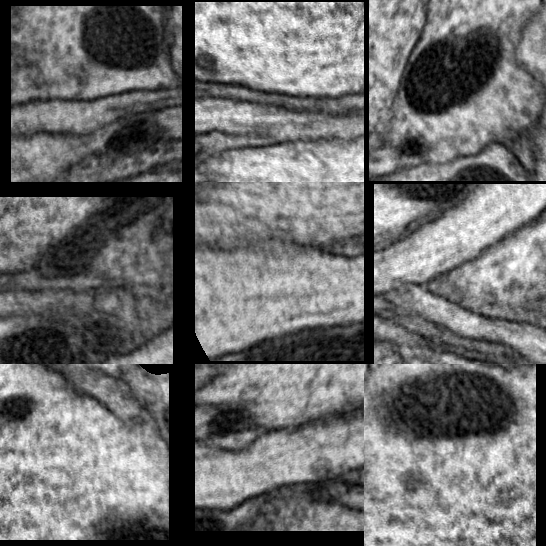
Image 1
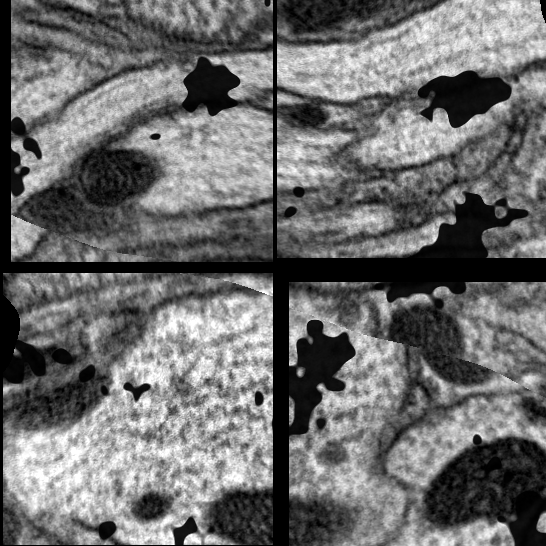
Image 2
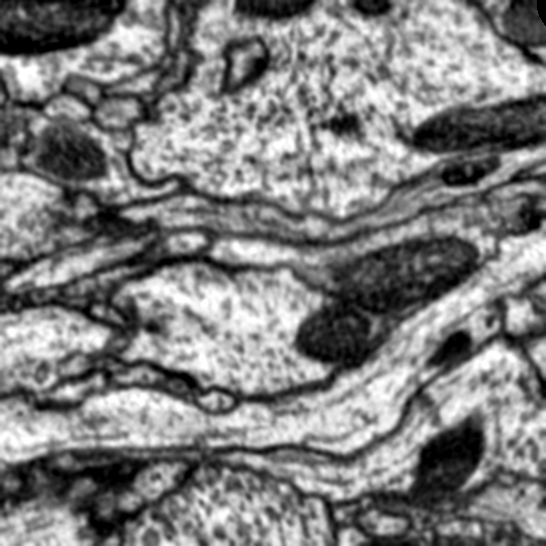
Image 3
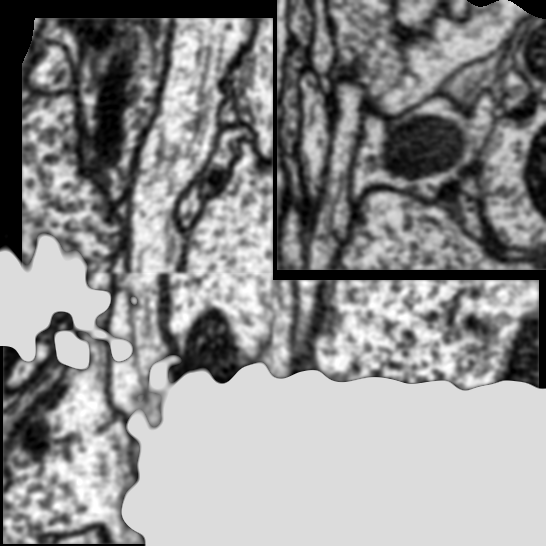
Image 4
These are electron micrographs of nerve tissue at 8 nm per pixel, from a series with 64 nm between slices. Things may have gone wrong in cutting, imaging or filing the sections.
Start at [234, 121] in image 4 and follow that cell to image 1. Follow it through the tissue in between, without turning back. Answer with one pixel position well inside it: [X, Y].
[353, 245]

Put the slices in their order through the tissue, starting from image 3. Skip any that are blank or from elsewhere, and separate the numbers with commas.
3, 4, 2, 1

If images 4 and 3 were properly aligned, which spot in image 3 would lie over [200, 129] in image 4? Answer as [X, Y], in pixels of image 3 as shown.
[129, 405]

